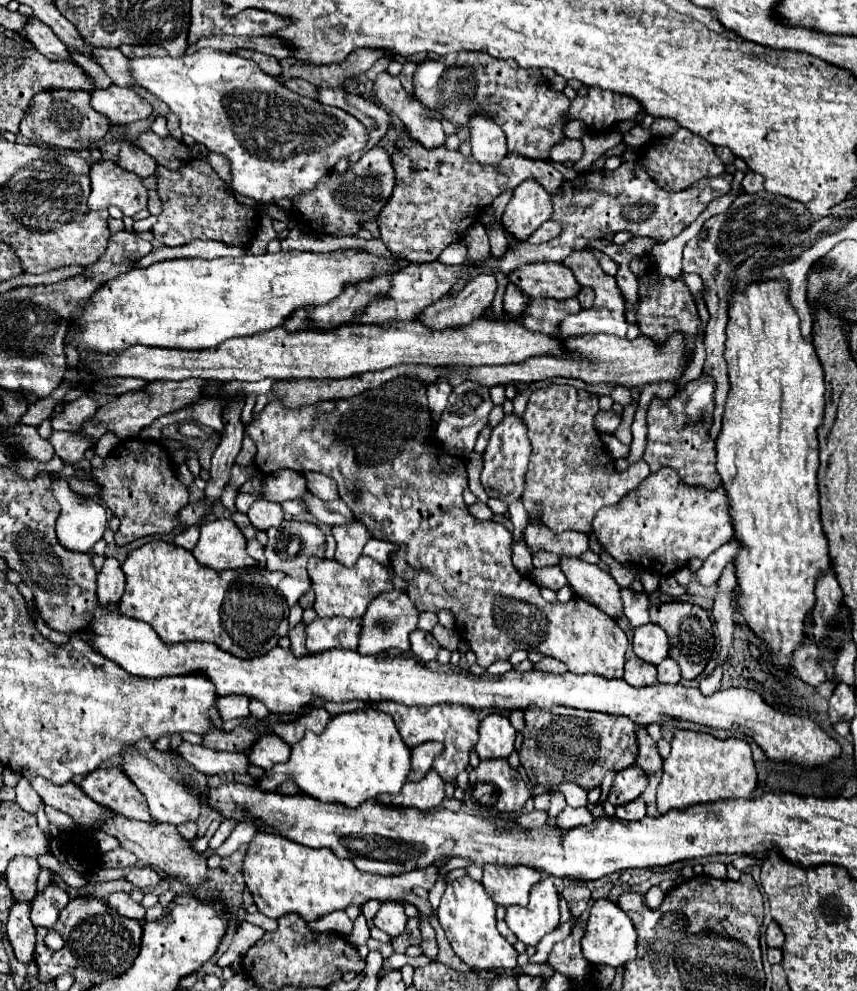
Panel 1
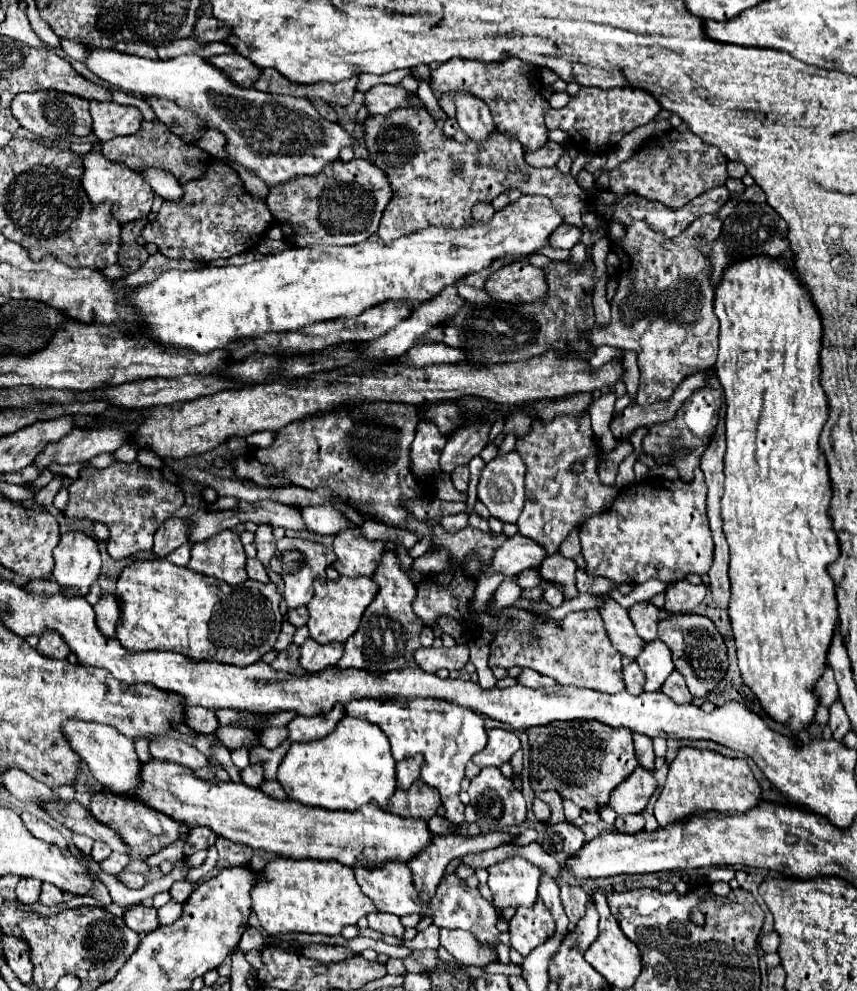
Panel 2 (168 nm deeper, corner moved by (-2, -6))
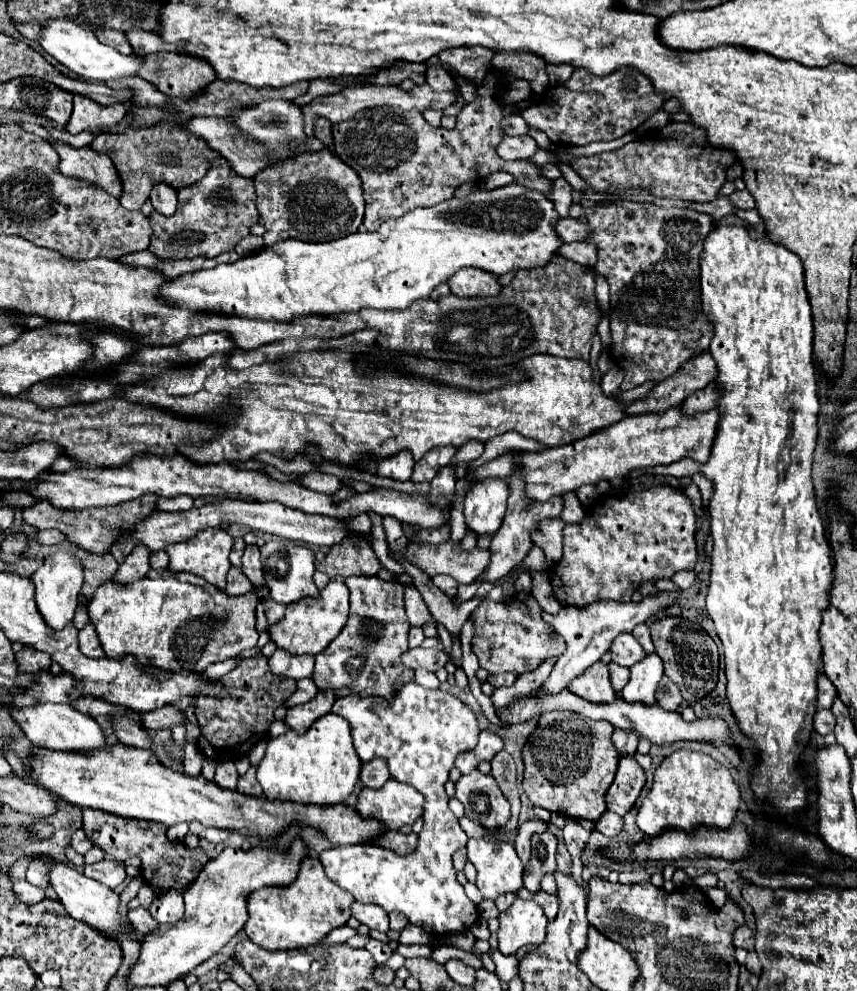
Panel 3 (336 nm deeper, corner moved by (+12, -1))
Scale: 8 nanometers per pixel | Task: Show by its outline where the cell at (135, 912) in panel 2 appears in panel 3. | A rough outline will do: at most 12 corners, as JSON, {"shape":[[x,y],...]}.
{"shape":[[138,907],[128,913],[130,923],[142,935],[158,929],[158,921],[148,909]]}

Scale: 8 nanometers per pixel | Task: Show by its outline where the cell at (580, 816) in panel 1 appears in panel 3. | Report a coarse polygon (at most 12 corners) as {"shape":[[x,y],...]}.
{"shape":[[550,831],[532,837],[524,887],[538,893],[556,871],[558,841]]}

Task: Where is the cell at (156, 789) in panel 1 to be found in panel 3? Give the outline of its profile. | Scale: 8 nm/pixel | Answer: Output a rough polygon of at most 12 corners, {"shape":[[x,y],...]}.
{"shape":[[72,705],[12,709],[36,747],[90,751],[106,737]]}

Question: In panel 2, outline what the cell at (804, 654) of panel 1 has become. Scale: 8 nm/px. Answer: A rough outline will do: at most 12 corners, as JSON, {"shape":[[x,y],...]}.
{"shape":[[830,666],[818,678],[814,692],[822,706],[838,698],[834,672]]}

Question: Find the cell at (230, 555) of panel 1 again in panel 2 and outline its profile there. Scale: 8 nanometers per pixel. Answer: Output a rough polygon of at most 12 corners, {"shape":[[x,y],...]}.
{"shape":[[240,536],[196,542],[188,568],[228,584],[248,580]]}

